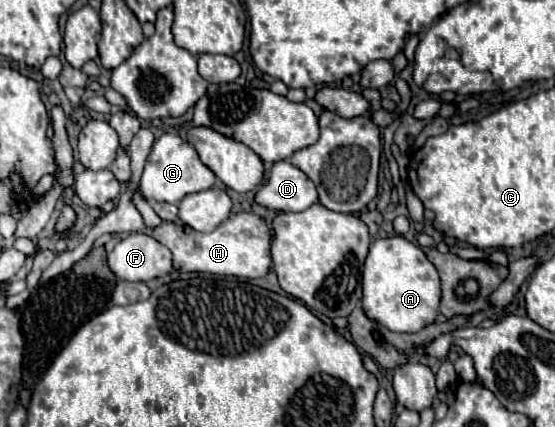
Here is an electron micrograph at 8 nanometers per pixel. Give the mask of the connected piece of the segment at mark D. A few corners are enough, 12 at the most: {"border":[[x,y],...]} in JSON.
{"border":[[275,162],[255,192],[259,206],[301,212],[315,184],[291,162]]}

